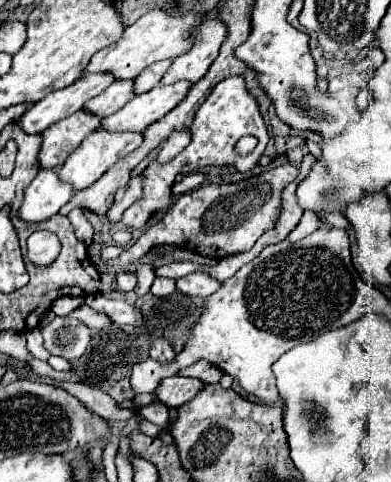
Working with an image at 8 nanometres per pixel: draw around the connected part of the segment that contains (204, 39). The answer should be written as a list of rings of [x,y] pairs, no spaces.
[[[210,16],[200,26],[194,28],[194,46],[176,56],[162,76],[160,84],[174,84],[180,80],[188,80],[190,84],[196,84],[208,70],[208,66],[216,60],[216,54],[220,52],[220,42],[226,38],[226,30],[220,22],[220,18]]]

